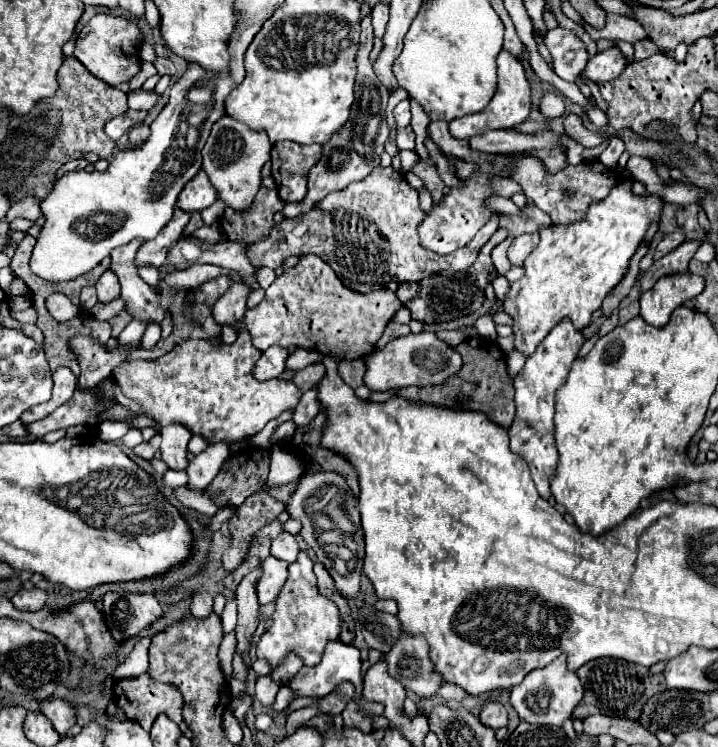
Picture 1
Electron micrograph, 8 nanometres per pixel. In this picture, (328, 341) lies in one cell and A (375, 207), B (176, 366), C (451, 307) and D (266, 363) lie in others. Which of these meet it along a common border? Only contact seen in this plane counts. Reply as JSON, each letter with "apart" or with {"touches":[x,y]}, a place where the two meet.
{"A":{"touches":[338,277]},"B":{"touches":[251,341]},"C":{"touches":[398,299]},"D":{"touches":[273,345]}}

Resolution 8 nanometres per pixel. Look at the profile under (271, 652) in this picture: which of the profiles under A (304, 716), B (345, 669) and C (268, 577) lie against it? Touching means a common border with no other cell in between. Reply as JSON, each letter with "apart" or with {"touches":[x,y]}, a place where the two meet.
{"A":"apart","B":{"touches":[322,654]},"C":{"touches":[284,582]}}

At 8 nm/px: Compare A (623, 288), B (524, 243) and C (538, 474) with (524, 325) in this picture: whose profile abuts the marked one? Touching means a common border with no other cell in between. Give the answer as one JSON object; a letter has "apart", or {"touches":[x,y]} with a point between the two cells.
{"A":{"touches":[623,275]},"B":{"touches":[533,249]},"C":{"touches":[550,331]}}

